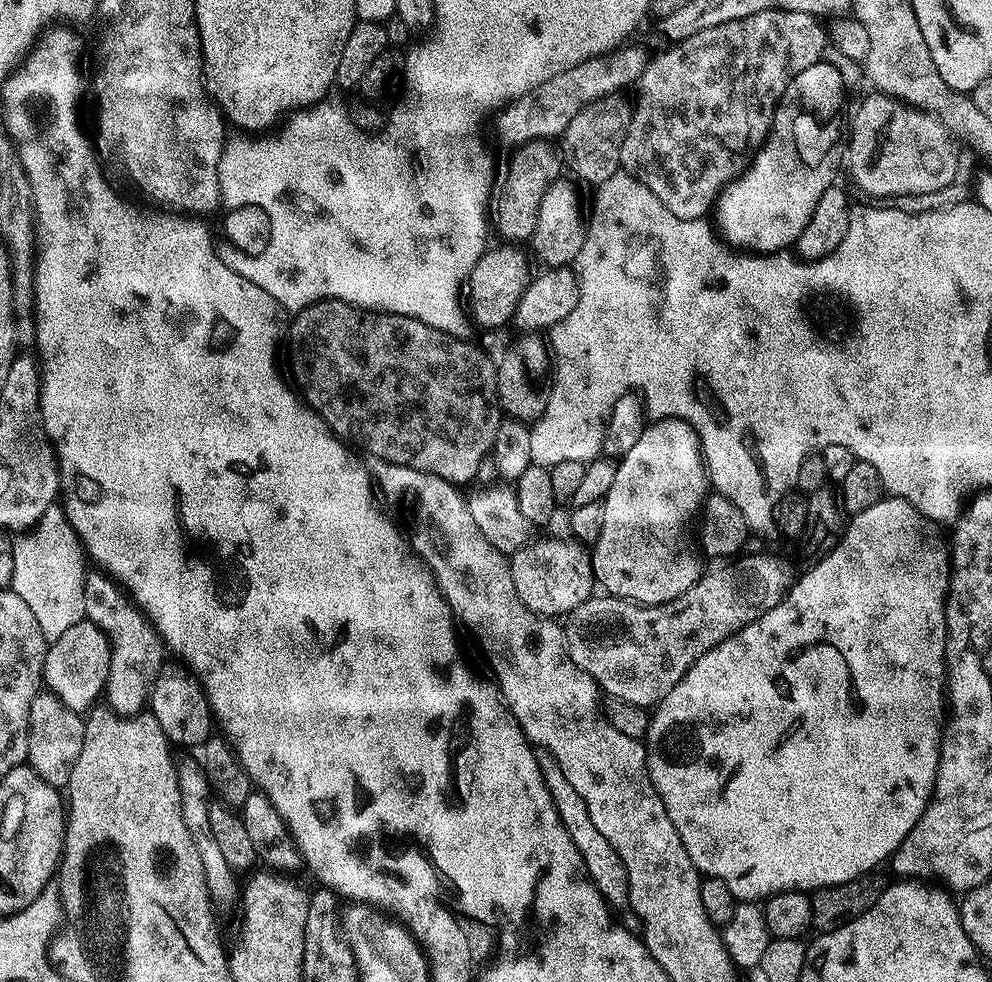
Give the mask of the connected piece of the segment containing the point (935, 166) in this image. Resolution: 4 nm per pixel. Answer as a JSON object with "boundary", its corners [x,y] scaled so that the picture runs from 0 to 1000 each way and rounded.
{"boundary":[[[883,92],[878,95],[867,106],[867,111],[863,114],[863,119],[857,122],[857,142],[853,147],[853,175],[859,178],[859,183],[871,196],[876,196],[879,200],[903,200],[906,196],[948,196],[951,191],[956,191],[960,187],[960,182],[964,179],[964,151],[961,140],[955,130],[944,121],[943,118],[928,114],[926,110],[912,106],[911,103],[903,101],[901,98],[892,98],[890,94]]]}

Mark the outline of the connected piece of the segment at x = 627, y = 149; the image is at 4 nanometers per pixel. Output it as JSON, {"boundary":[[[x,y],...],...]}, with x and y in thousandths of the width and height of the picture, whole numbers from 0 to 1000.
{"boundary":[[[772,10],[768,14],[756,14],[756,18],[744,18],[736,22],[728,22],[724,26],[716,26],[716,31],[708,31],[696,39],[678,44],[678,49],[670,51],[666,57],[658,56],[650,74],[647,75],[643,91],[645,99],[640,99],[637,112],[637,123],[635,132],[631,132],[631,141],[627,141],[627,153],[625,154],[625,169],[630,175],[634,175],[643,185],[647,185],[654,191],[659,199],[679,218],[689,224],[709,224],[719,215],[720,209],[727,196],[730,195],[730,188],[739,182],[747,174],[748,167],[745,167],[746,155],[754,151],[754,97],[762,90],[766,77],[786,77],[794,69],[795,78],[803,77],[813,67],[821,67],[828,64],[831,53],[831,41],[833,45],[833,29],[831,29],[824,17],[807,12],[793,12],[792,10]]]}

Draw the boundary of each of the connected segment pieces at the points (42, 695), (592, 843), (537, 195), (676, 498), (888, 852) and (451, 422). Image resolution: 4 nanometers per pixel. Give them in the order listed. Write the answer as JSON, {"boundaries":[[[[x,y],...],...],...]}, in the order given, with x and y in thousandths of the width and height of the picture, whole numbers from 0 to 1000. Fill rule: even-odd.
{"boundaries":[[[[37,705],[34,715],[30,715],[28,728],[27,781],[33,782],[50,800],[68,803],[71,784],[75,784],[75,776],[79,776],[79,768],[83,768],[85,735],[86,730],[82,726],[68,721],[52,705]]],[[[540,762],[539,768],[542,780],[546,784],[546,792],[554,804],[556,816],[565,830],[565,836],[571,841],[571,845],[575,849],[579,862],[583,862],[585,873],[589,875],[589,887],[593,895],[609,911],[609,915],[613,918],[618,926],[632,926],[634,924],[633,900],[627,875],[619,868],[618,862],[615,862],[614,857],[611,857],[611,853],[603,847],[602,842],[595,835],[595,828],[591,823],[591,817],[579,804],[578,799],[574,797],[574,793],[567,788],[567,783],[558,768],[548,762]]],[[[536,143],[533,147],[523,148],[519,152],[520,155],[516,159],[516,164],[512,167],[512,172],[508,175],[508,184],[503,184],[503,195],[498,200],[498,228],[504,231],[504,236],[508,239],[507,243],[512,246],[528,246],[531,245],[540,233],[542,226],[542,214],[546,210],[546,202],[550,198],[550,193],[558,186],[566,182],[565,163],[567,167],[567,159],[563,154],[560,156],[559,146],[556,143]]],[[[690,428],[654,431],[647,446],[624,469],[619,495],[615,495],[607,510],[607,544],[596,559],[600,594],[604,598],[606,595],[612,606],[638,611],[641,615],[670,615],[692,605],[712,581],[704,553],[704,526],[715,501],[714,478],[701,438]]],[[[895,505],[881,511],[881,515],[877,515],[877,519],[862,522],[854,531],[849,545],[844,549],[843,559],[833,568],[822,571],[816,582],[810,582],[807,587],[805,584],[801,588],[798,598],[794,600],[794,604],[788,609],[788,613],[784,617],[780,617],[780,621],[772,621],[772,625],[768,625],[763,631],[756,633],[748,642],[744,642],[739,648],[729,652],[722,660],[717,660],[712,666],[708,666],[708,670],[704,670],[700,674],[700,678],[696,678],[696,682],[692,682],[692,686],[683,695],[683,699],[679,699],[679,703],[675,703],[675,707],[671,707],[671,711],[667,711],[665,716],[660,718],[653,735],[652,748],[647,754],[650,762],[650,776],[653,780],[654,792],[657,793],[659,804],[666,813],[667,820],[671,823],[671,829],[674,830],[679,844],[683,847],[683,852],[688,855],[688,862],[691,863],[692,870],[695,871],[704,888],[711,893],[719,892],[728,898],[732,898],[732,902],[736,902],[736,910],[740,910],[743,918],[769,919],[785,908],[818,909],[824,904],[841,902],[845,898],[857,898],[857,894],[874,892],[880,886],[886,885],[883,883],[890,876],[892,879],[898,873],[904,862],[913,853],[913,849],[917,849],[917,845],[921,845],[925,833],[929,833],[935,815],[940,811],[940,801],[944,795],[944,784],[948,775],[948,752],[954,736],[952,662],[956,643],[954,642],[952,612],[956,605],[956,593],[960,585],[960,576],[958,573],[957,551],[954,549],[953,543],[951,546],[950,543],[944,541],[948,540],[941,531],[934,530],[925,518],[917,515],[917,511],[913,511],[904,505]]],[[[322,305],[320,310],[303,314],[293,325],[294,331],[291,334],[289,331],[288,334],[288,350],[290,346],[291,352],[294,353],[294,379],[299,387],[297,390],[310,413],[330,430],[331,435],[344,448],[354,450],[360,457],[368,456],[379,468],[387,468],[391,473],[400,473],[429,483],[438,483],[461,495],[469,495],[468,493],[474,492],[483,483],[488,468],[490,473],[493,467],[506,427],[504,406],[500,400],[502,371],[499,366],[495,367],[486,355],[471,350],[473,348],[471,345],[456,342],[453,338],[433,332],[421,324],[413,324],[396,318],[380,318],[378,314],[363,314],[360,310],[350,310],[348,305]]]]}

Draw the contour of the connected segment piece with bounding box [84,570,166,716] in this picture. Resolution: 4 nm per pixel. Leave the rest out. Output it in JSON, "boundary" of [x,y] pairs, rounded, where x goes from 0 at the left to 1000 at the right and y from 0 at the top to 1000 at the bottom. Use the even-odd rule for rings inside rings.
{"boundary":[[[93,580],[86,586],[85,608],[87,609],[87,621],[85,622],[87,630],[105,643],[109,651],[109,657],[113,660],[111,686],[109,687],[109,700],[107,702],[108,720],[119,726],[120,729],[136,729],[146,724],[153,708],[155,695],[159,690],[162,680],[167,675],[165,653],[161,651],[156,637],[149,632],[149,628],[137,618],[128,602],[104,581]]]}

